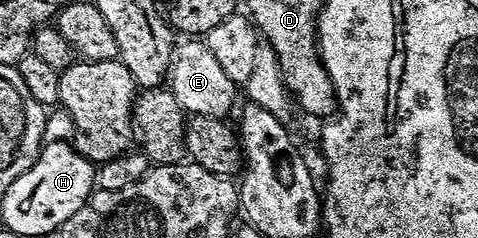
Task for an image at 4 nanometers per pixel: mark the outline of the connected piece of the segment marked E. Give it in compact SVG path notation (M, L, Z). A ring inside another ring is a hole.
M186 37L175 42L174 54L170 60L168 90L184 112L222 119L231 111L239 88L228 78L205 41L198 37Z

